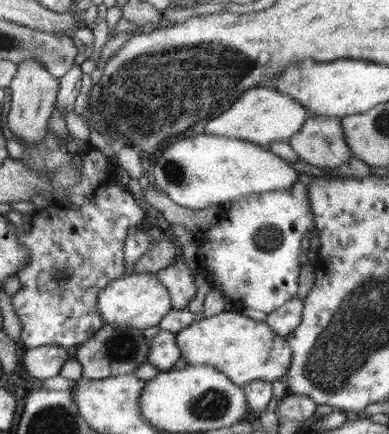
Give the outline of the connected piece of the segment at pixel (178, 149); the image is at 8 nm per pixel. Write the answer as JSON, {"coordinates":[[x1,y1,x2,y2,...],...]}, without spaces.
{"coordinates":[[213,134,171,143,161,151,154,166,157,189,181,207,203,210,253,193,285,191,299,181,299,175,291,162,271,152,265,145]]}

